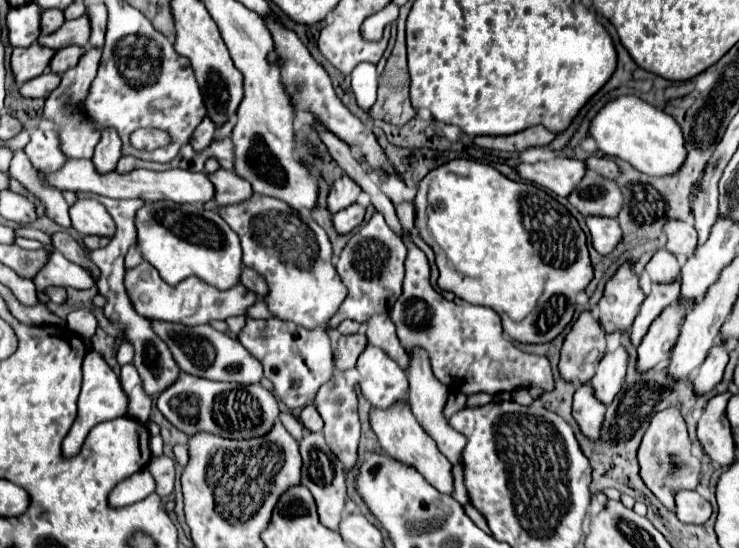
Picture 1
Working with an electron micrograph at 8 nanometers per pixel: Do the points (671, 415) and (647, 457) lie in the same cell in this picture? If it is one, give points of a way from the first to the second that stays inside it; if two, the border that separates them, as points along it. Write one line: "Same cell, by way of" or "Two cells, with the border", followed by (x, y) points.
Same cell, by way of (646, 452)

